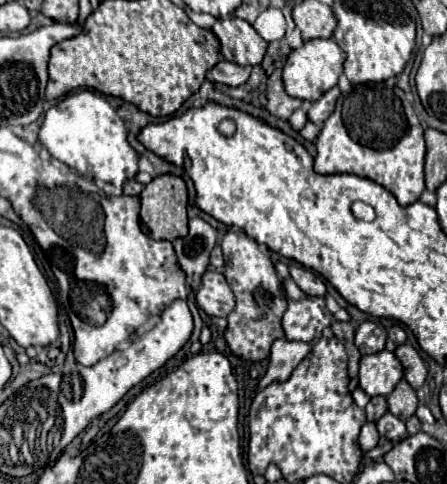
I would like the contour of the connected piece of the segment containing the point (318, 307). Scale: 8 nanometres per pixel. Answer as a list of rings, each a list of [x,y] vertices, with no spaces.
[[[292,279],[284,281],[288,309],[282,317],[282,329],[290,341],[312,343],[322,337],[322,329],[332,323],[332,315],[326,311],[324,297],[306,295]]]

